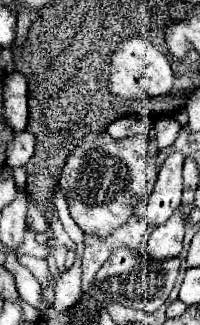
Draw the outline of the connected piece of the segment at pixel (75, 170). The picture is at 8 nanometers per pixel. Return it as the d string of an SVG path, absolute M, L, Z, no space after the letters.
M108 132L84 136L68 156L60 174L60 188L66 194L70 216L84 234L108 238L116 228L128 222L138 202L148 198L152 190L152 182L158 174L156 156L158 144L148 140L148 136L124 140L112 140Z

